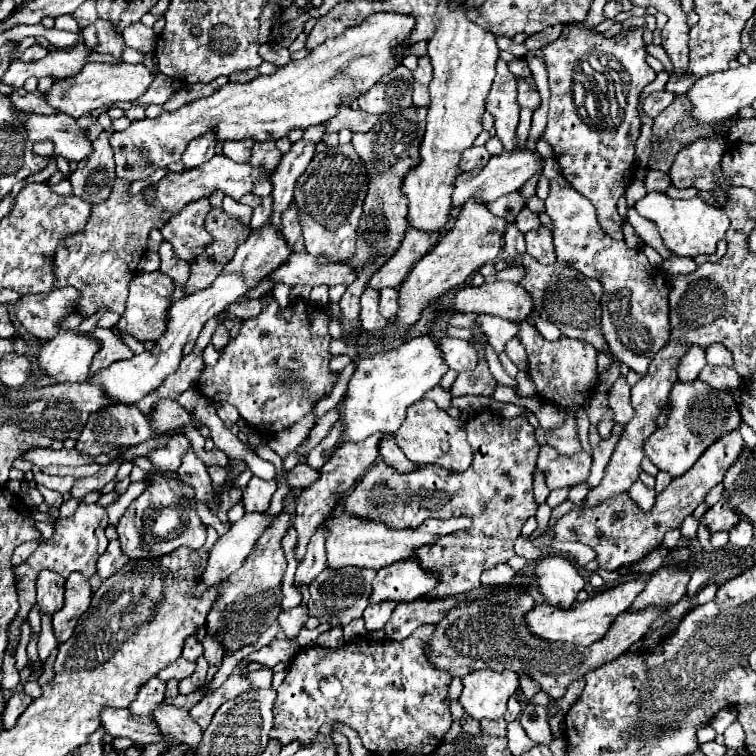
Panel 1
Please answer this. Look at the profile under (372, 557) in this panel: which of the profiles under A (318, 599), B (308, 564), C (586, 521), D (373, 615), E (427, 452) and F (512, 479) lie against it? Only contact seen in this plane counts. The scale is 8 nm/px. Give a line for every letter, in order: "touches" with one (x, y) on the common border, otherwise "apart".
A: touches (350, 566)
B: touches (324, 545)
C: apart
D: apart
E: apart
F: touches (417, 527)

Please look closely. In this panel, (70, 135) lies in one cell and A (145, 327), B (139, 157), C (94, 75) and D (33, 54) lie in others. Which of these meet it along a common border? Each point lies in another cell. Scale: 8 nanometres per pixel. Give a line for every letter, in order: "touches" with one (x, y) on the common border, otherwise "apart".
A: apart
B: apart
C: touches (67, 114)
D: apart

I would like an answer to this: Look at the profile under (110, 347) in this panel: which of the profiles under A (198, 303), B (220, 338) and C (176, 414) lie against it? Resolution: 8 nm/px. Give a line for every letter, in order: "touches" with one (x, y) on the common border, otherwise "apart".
A: touches (111, 363)
B: apart
C: apart

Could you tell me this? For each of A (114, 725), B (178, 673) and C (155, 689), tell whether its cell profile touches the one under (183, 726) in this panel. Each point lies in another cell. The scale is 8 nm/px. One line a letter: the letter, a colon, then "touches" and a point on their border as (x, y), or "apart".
A: touches (159, 729)
B: apart
C: touches (154, 711)

